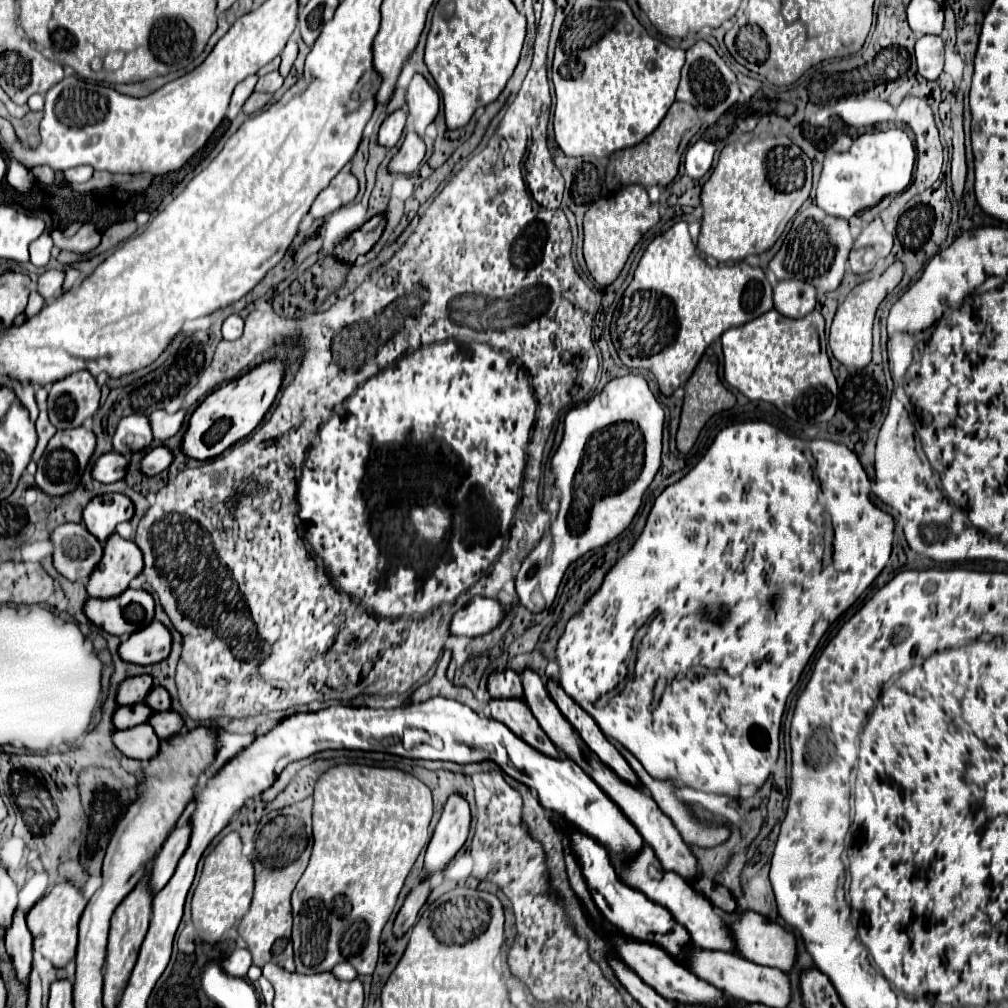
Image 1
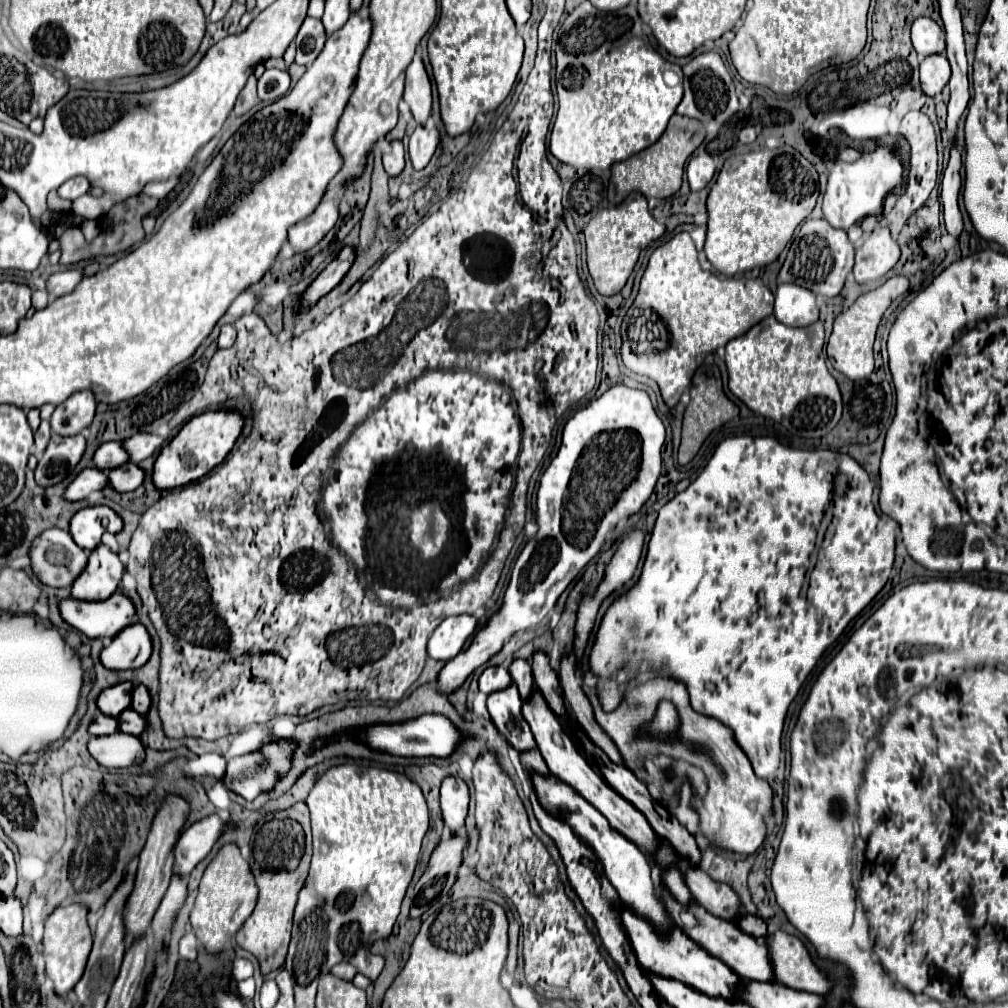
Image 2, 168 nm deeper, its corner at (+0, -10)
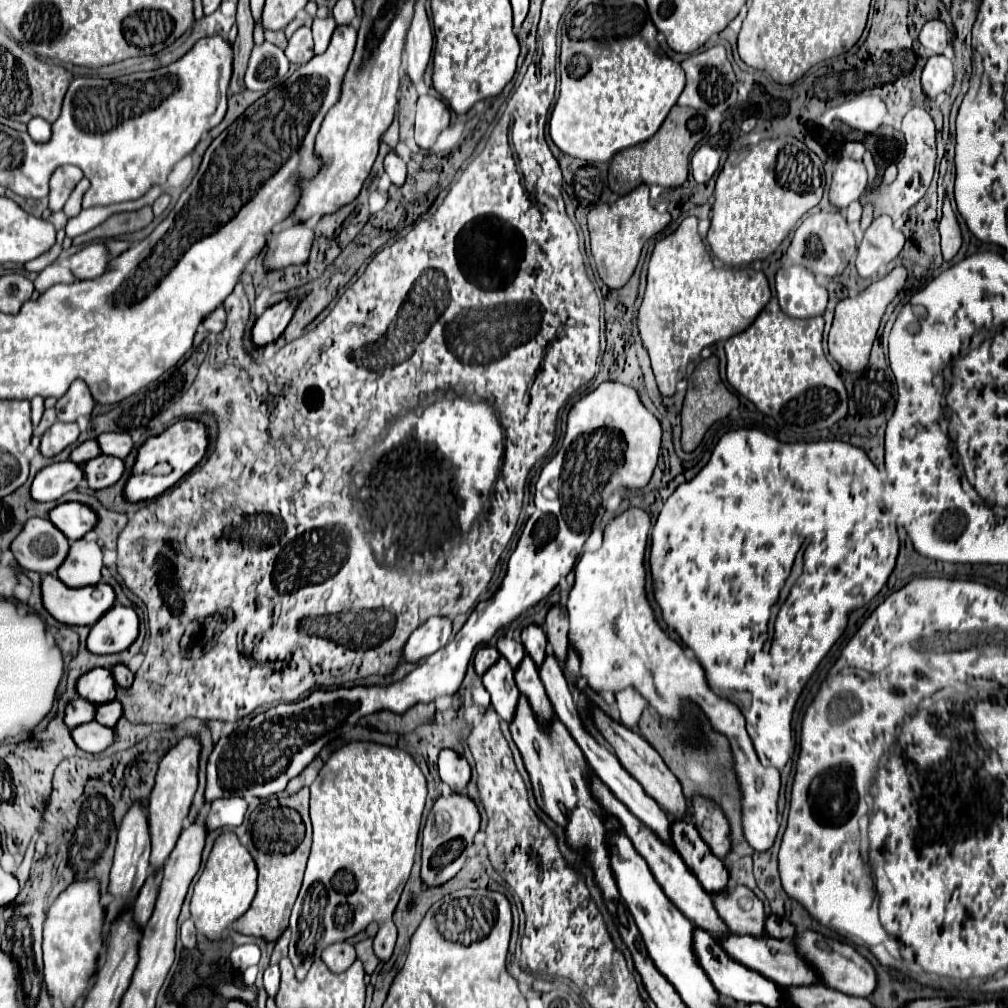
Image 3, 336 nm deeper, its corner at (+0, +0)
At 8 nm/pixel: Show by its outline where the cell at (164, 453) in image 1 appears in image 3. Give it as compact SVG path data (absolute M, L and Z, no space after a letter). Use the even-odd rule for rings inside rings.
M100 454L94 460L88 460L84 466L84 478L92 490L108 488L112 486L124 472L124 462L114 456Z

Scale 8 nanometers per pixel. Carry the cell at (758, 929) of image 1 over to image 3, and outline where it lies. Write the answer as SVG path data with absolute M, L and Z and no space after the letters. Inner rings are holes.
M810 930L804 932L804 934L796 934L794 944L798 946L798 952L810 964L814 964L814 968L822 974L820 978L824 980L826 986L830 986L830 988L834 988L838 992L844 992L848 996L870 996L876 990L878 978L876 978L874 966L864 956L860 956L850 944L826 938L822 934L810 932Z

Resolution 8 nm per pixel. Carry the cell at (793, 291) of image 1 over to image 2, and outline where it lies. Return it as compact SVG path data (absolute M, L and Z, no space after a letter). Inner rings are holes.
M778 284L774 316L786 326L810 326L818 320L816 296L796 284Z

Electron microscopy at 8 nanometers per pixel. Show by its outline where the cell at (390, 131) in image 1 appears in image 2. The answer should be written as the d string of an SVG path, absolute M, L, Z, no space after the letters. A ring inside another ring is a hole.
M392 140L390 146L392 146L390 152L382 154L382 162L384 162L386 172L390 176L396 176L404 168L404 148L402 148L402 140Z

